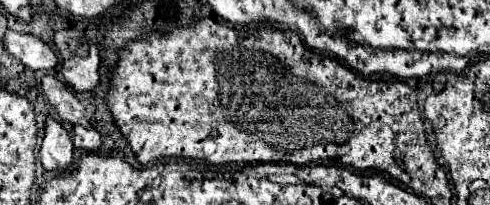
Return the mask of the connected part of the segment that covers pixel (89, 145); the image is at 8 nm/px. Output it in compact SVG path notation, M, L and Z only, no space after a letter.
M73 125L73 143L75 143L75 147L95 151L101 145L101 137L93 127L87 129L81 125Z

